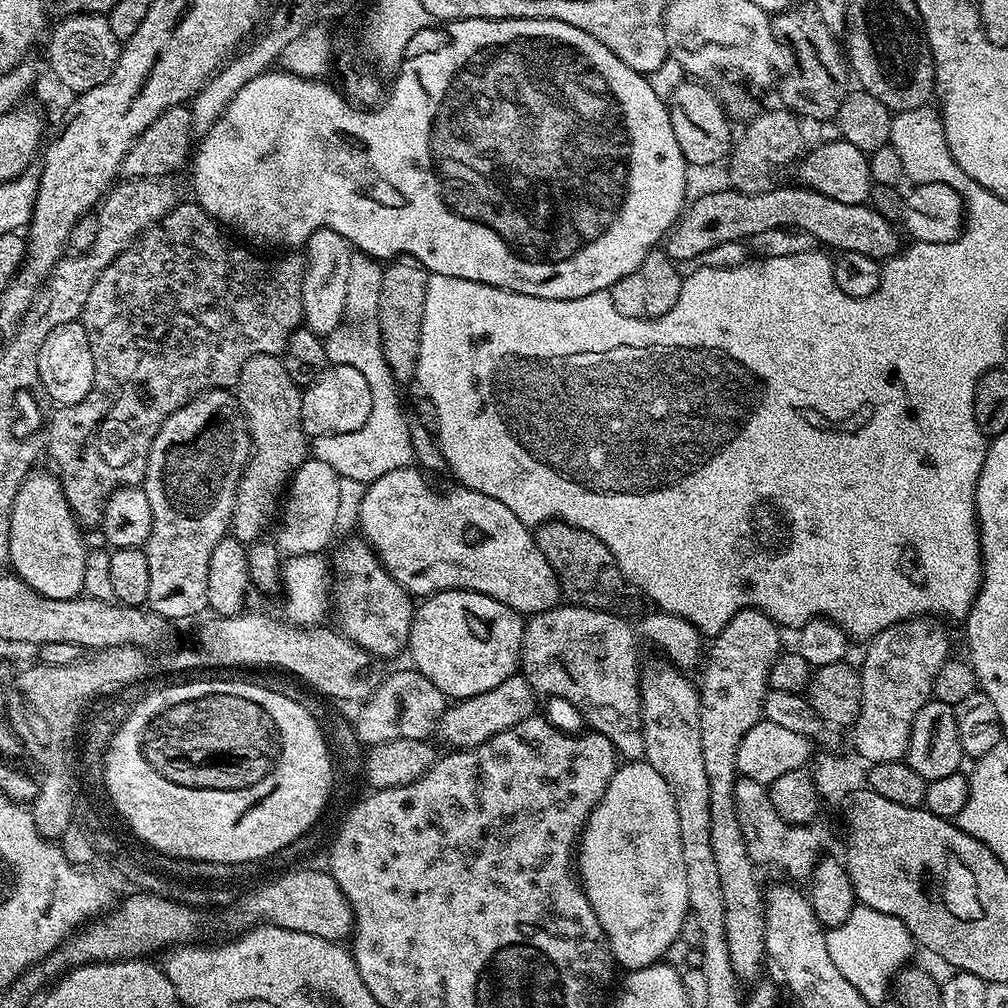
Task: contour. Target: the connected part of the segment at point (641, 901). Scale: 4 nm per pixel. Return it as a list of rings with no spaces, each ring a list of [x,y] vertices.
[[[647,760],[617,767],[578,837],[574,867],[598,922],[602,922],[613,961],[624,970],[661,963],[672,943],[680,940],[682,922],[690,913],[674,794]]]

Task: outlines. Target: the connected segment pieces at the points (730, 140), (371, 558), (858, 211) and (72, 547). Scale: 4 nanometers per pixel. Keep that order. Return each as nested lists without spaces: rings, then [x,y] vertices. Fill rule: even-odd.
[[[686,78],[675,87],[666,101],[670,114],[670,126],[674,126],[674,138],[678,138],[678,146],[689,165],[704,168],[707,164],[716,164],[731,153],[734,143],[732,124],[725,107],[712,94],[704,82]]]
[[[355,539],[346,541],[330,560],[330,575],[334,581],[330,604],[334,616],[336,612],[335,627],[340,635],[353,640],[359,648],[365,648],[374,658],[396,656],[408,646],[414,597],[385,570],[367,540]]]
[[[724,186],[721,192],[708,192],[685,207],[680,219],[672,225],[671,232],[663,241],[663,251],[668,253],[668,259],[673,262],[696,260],[719,244],[732,244],[735,240],[744,239],[747,241],[776,228],[809,232],[814,234],[821,245],[829,244],[840,252],[866,254],[877,262],[883,262],[901,251],[901,233],[892,229],[895,228],[893,221],[875,212],[867,203],[847,204],[826,198],[826,194],[818,194],[813,188],[795,187],[774,186],[753,196],[747,192],[734,192],[728,186]]]
[[[33,471],[24,481],[14,498],[14,510],[10,514],[10,558],[8,564],[11,571],[26,581],[38,594],[55,600],[75,600],[84,590],[82,574],[86,570],[88,552],[84,548],[84,540],[80,537],[81,525],[76,515],[70,510],[70,502],[66,502],[64,488],[60,477],[51,471]]]

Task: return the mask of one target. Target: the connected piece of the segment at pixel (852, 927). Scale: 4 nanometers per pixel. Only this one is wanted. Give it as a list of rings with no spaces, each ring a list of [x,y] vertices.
[[[856,906],[853,912],[841,925],[829,928],[826,932],[826,950],[842,970],[842,978],[874,1006],[880,1006],[884,999],[889,999],[894,977],[901,968],[909,963],[914,941],[910,930],[890,914],[875,912],[870,908]]]

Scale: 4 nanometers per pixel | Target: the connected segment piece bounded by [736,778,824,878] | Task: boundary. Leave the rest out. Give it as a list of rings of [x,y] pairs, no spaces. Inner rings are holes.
[[[737,779],[736,809],[738,826],[742,826],[742,838],[746,838],[746,846],[753,864],[777,868],[788,876],[811,877],[813,868],[819,863],[824,852],[822,829],[816,828],[817,826],[787,824],[774,810],[767,787],[753,780]]]

